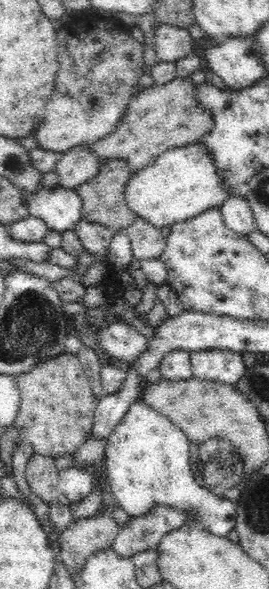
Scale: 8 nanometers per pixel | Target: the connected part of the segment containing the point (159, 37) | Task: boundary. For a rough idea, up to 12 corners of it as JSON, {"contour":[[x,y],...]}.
{"contour":[[159,23],[155,50],[160,61],[193,53],[189,30]]}

